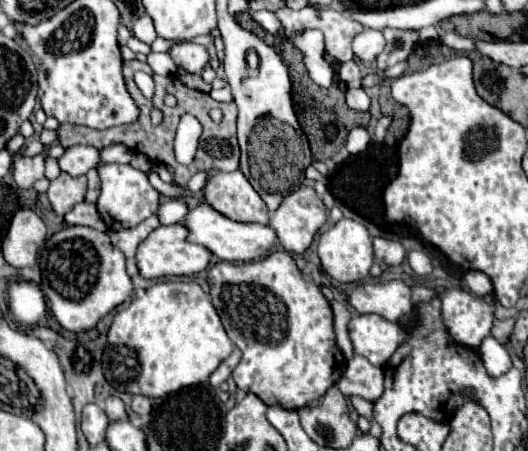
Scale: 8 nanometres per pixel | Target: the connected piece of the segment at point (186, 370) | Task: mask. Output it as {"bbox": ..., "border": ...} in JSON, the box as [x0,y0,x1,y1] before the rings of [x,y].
{"bbox":[103,282,233,398],"border":[[[157,282],[145,290],[141,298],[133,298],[127,308],[115,314],[109,328],[109,342],[103,350],[103,374],[105,380],[119,392],[141,394],[147,398],[161,398],[177,392],[185,386],[195,386],[207,382],[215,368],[233,352],[233,342],[229,340],[219,314],[211,304],[211,296],[195,282]]]}

